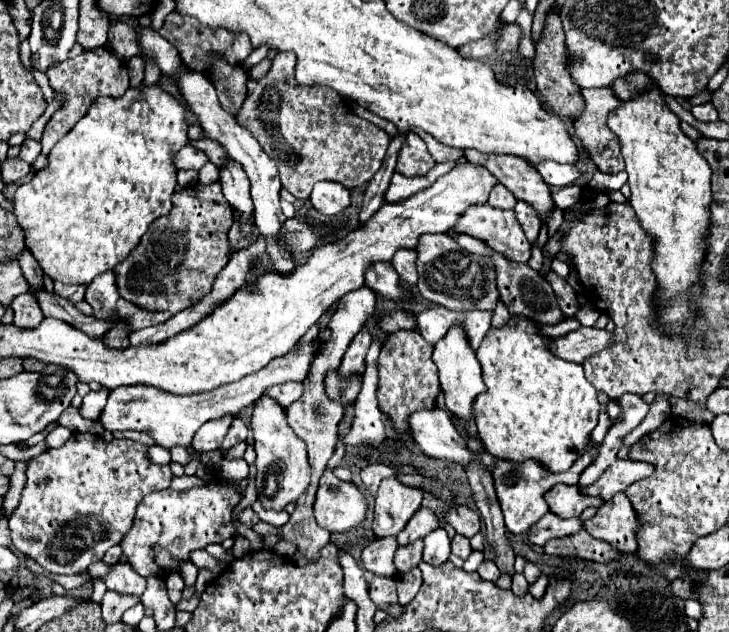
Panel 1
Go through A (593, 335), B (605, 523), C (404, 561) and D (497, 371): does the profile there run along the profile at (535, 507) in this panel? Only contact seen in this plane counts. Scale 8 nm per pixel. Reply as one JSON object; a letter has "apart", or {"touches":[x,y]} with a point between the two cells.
{"A":"apart","B":"apart","C":"apart","D":{"touches":[542,464]}}

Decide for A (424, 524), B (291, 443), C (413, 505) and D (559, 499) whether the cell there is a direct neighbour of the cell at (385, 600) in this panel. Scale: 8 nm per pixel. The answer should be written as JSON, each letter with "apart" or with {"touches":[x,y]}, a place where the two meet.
{"A":"apart","B":"apart","C":"apart","D":"apart"}

